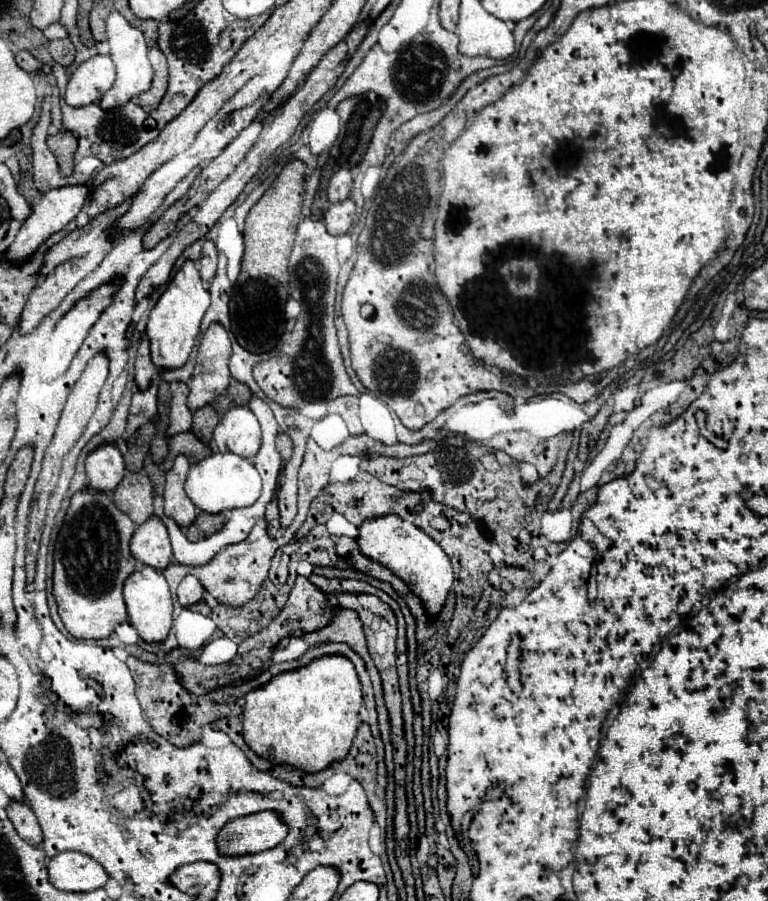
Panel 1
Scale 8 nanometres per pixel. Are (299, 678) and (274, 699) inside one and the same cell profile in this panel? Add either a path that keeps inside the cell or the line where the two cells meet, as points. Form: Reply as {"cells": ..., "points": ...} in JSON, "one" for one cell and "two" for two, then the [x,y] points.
{"cells":"one","points":[[288,687]]}

